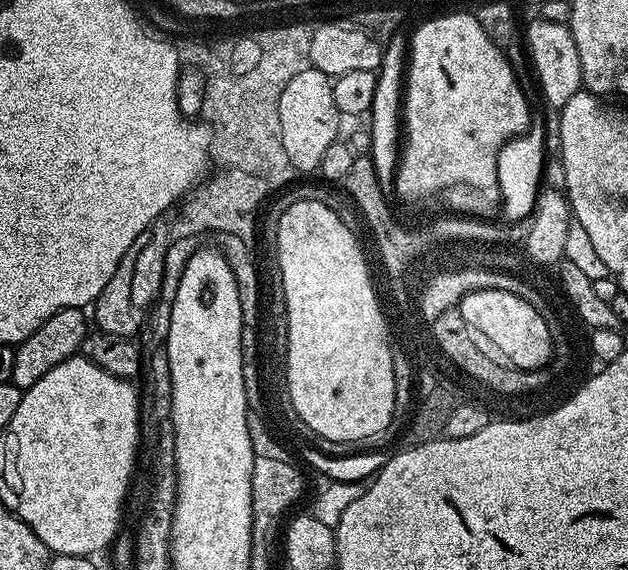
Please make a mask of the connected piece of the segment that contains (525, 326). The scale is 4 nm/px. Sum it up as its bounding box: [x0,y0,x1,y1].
[458,289,554,369]

